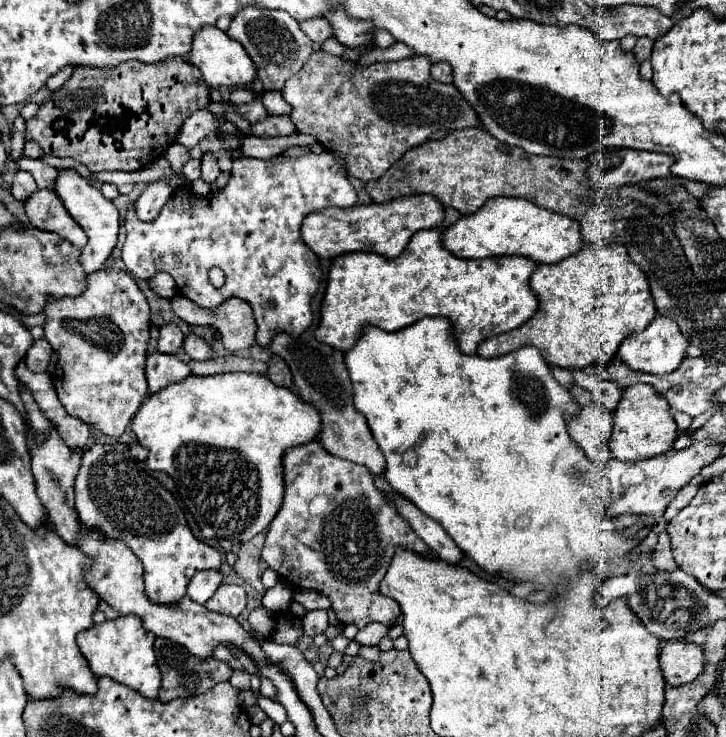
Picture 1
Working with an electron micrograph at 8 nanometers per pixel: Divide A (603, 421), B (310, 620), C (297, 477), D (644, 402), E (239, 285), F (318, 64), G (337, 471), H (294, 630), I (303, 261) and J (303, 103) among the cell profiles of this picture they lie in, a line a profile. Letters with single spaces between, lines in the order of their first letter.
A
B
C G
D
E I
F J
H

